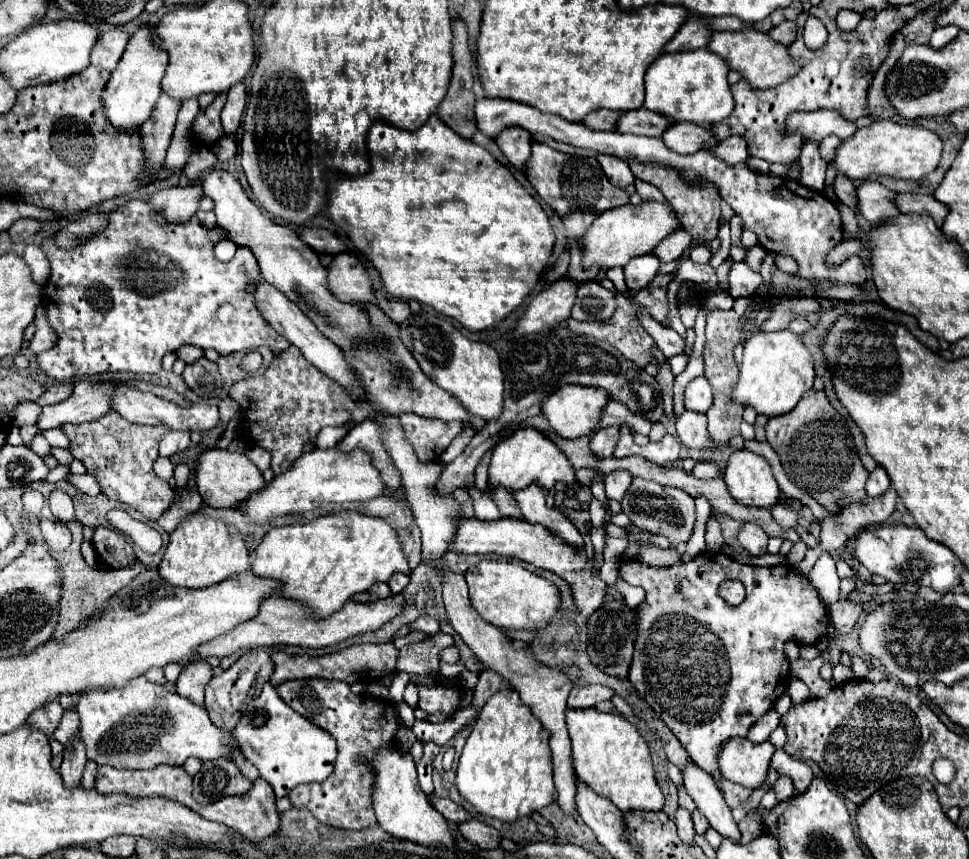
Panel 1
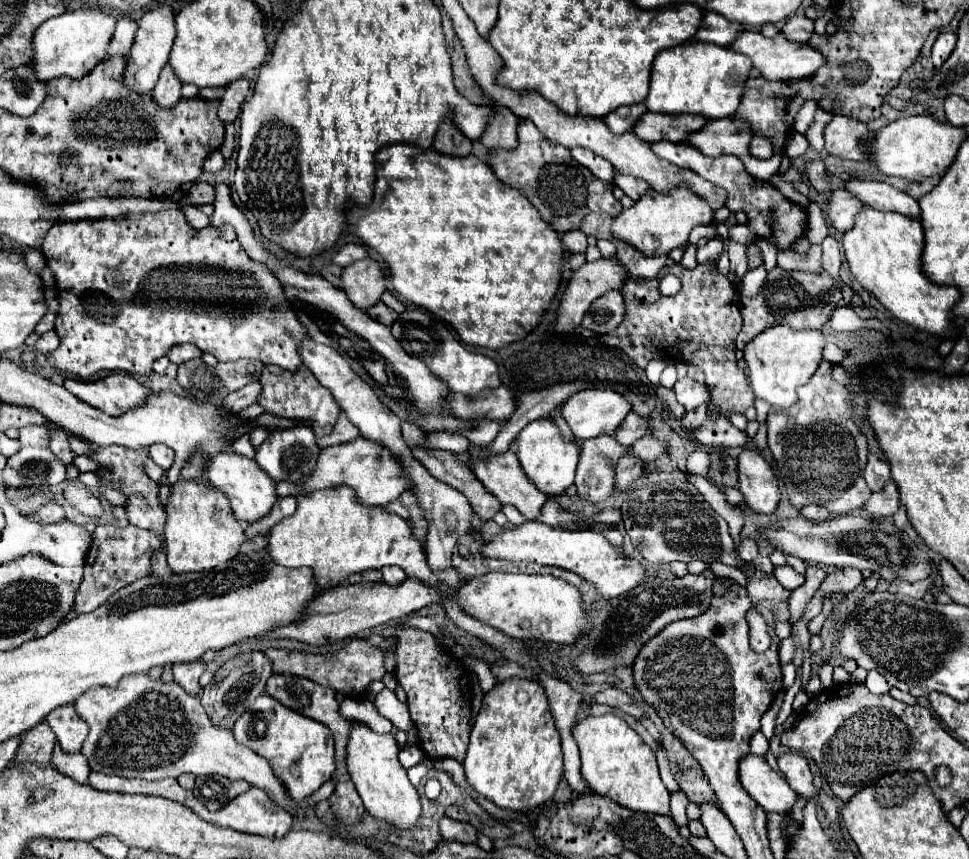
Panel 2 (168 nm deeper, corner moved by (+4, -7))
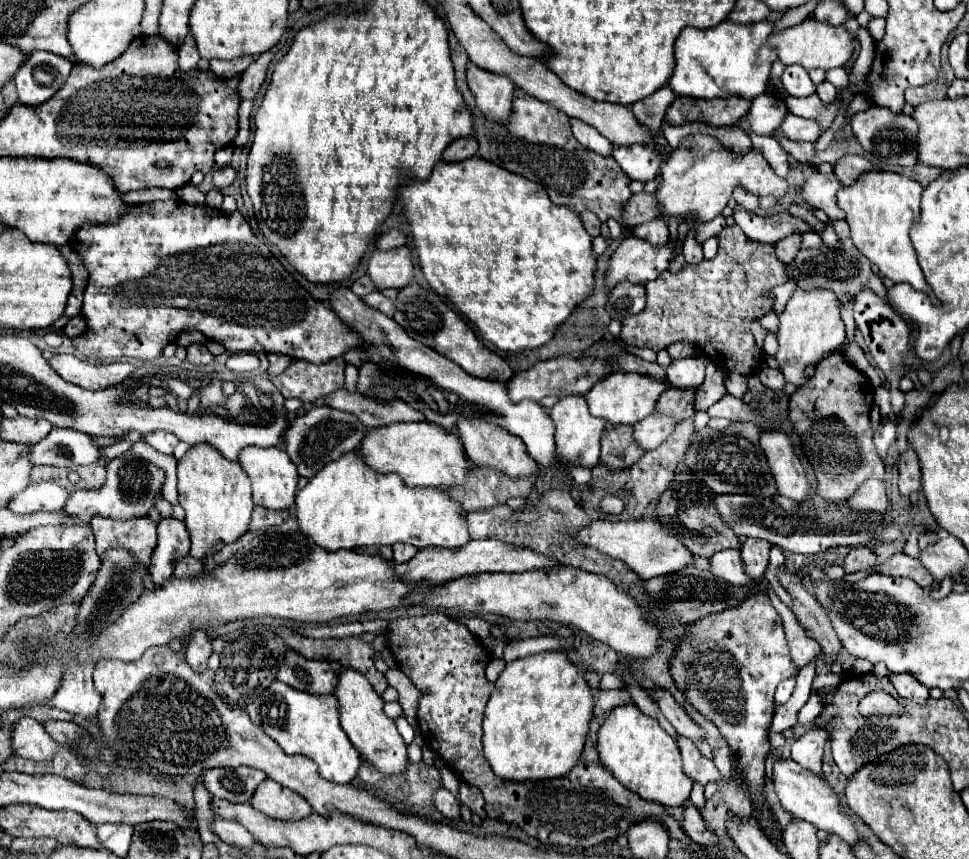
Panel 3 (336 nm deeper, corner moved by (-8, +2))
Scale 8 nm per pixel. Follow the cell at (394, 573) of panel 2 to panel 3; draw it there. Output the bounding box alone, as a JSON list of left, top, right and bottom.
[392,543,418,563]

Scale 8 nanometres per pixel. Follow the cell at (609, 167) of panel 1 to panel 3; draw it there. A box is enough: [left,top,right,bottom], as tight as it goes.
[572,119,612,157]

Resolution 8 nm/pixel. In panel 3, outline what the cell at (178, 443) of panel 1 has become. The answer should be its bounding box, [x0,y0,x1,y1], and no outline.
[144,431,178,455]

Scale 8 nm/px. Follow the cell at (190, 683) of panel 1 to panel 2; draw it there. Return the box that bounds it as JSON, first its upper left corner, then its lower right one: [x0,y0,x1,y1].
[172,660,204,694]

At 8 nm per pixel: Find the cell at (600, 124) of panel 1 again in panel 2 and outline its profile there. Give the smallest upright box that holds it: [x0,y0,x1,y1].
[604,102,648,134]

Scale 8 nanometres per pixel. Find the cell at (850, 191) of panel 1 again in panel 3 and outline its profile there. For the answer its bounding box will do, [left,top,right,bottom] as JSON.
[776,137,816,163]

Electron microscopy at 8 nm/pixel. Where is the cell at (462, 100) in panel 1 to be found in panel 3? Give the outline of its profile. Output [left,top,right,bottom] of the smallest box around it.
[442,137,478,161]

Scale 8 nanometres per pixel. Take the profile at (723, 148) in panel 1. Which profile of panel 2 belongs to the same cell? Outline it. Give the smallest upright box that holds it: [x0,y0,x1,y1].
[750,136,772,158]

